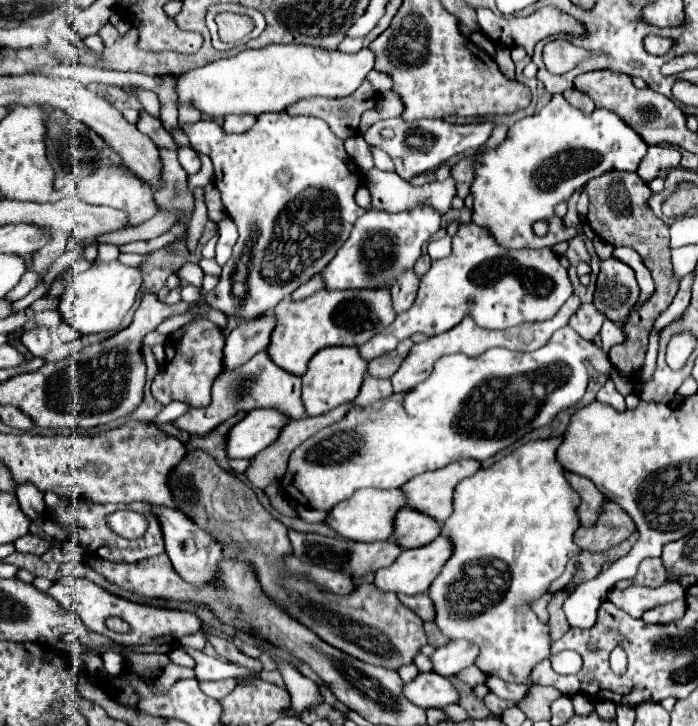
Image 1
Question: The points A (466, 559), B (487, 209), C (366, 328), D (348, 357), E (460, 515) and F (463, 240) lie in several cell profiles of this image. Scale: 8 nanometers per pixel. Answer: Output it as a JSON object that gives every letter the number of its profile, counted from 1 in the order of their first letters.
{"A":1,"B":2,"C":3,"D":4,"E":1,"F":5}

